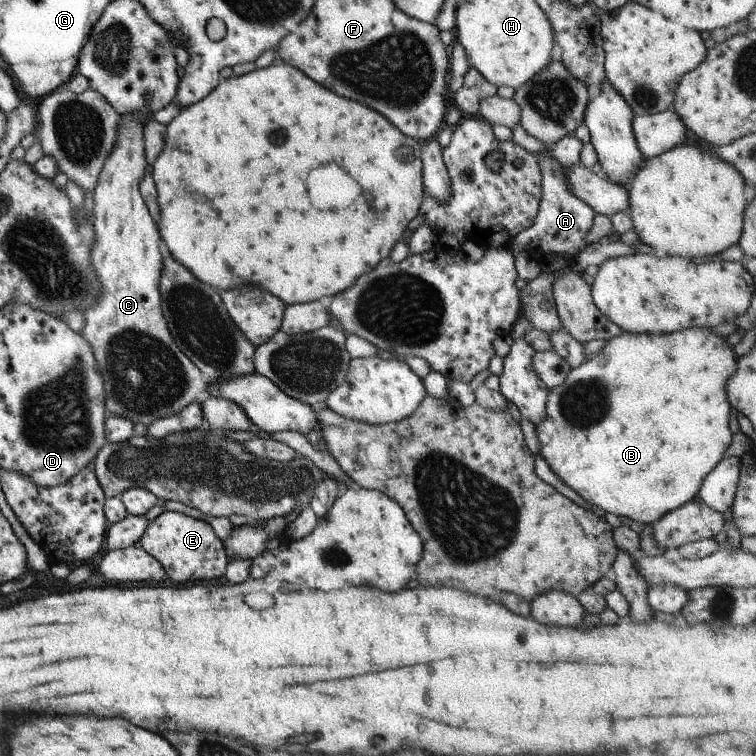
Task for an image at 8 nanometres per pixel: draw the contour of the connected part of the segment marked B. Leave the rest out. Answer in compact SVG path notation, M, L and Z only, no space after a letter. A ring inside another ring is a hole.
M710 327L688 328L669 334L643 334L622 331L619 336L606 340L603 348L589 356L585 362L570 369L565 380L559 386L548 389L545 403L545 418L534 426L539 440L539 455L549 468L589 504L595 504L603 512L610 512L621 518L639 520L644 525L654 523L666 512L697 498L704 476L724 457L732 439L729 431L729 408L725 383L736 369L736 356L733 349L725 344L723 337L714 334Z

